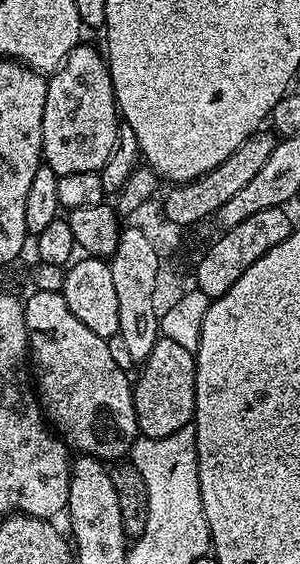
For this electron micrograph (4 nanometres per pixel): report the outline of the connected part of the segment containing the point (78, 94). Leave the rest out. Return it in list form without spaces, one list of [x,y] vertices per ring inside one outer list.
[[[87,44],[75,46],[48,78],[46,112],[42,116],[43,161],[60,175],[58,200],[65,211],[99,206],[105,201],[102,180],[97,172],[106,160],[110,160],[121,125],[105,55]]]

